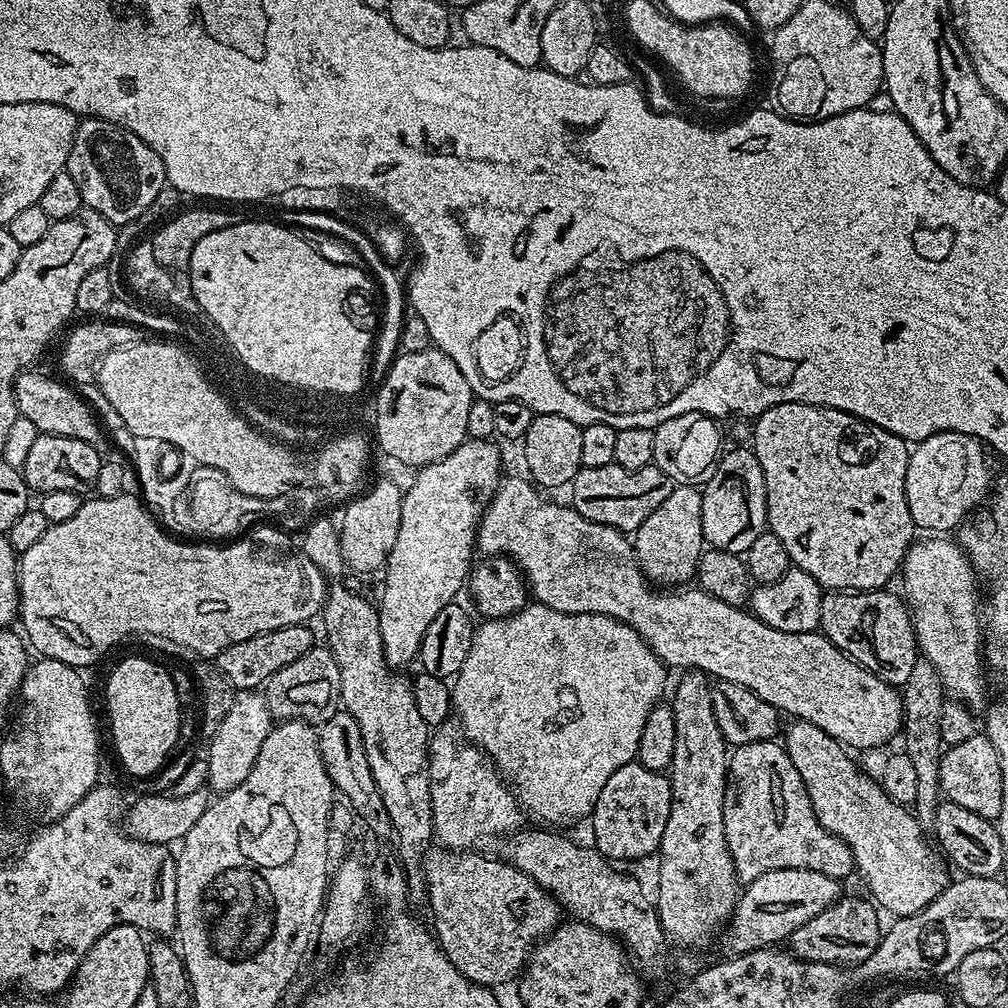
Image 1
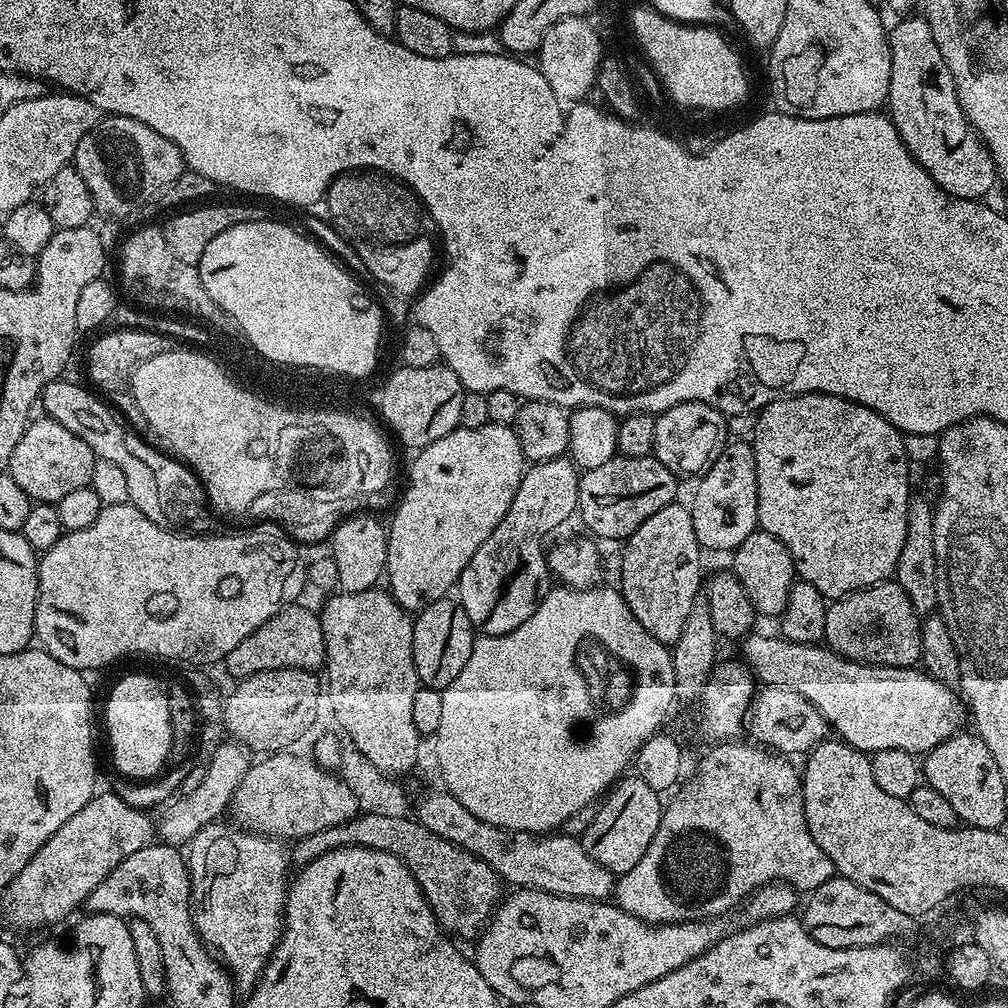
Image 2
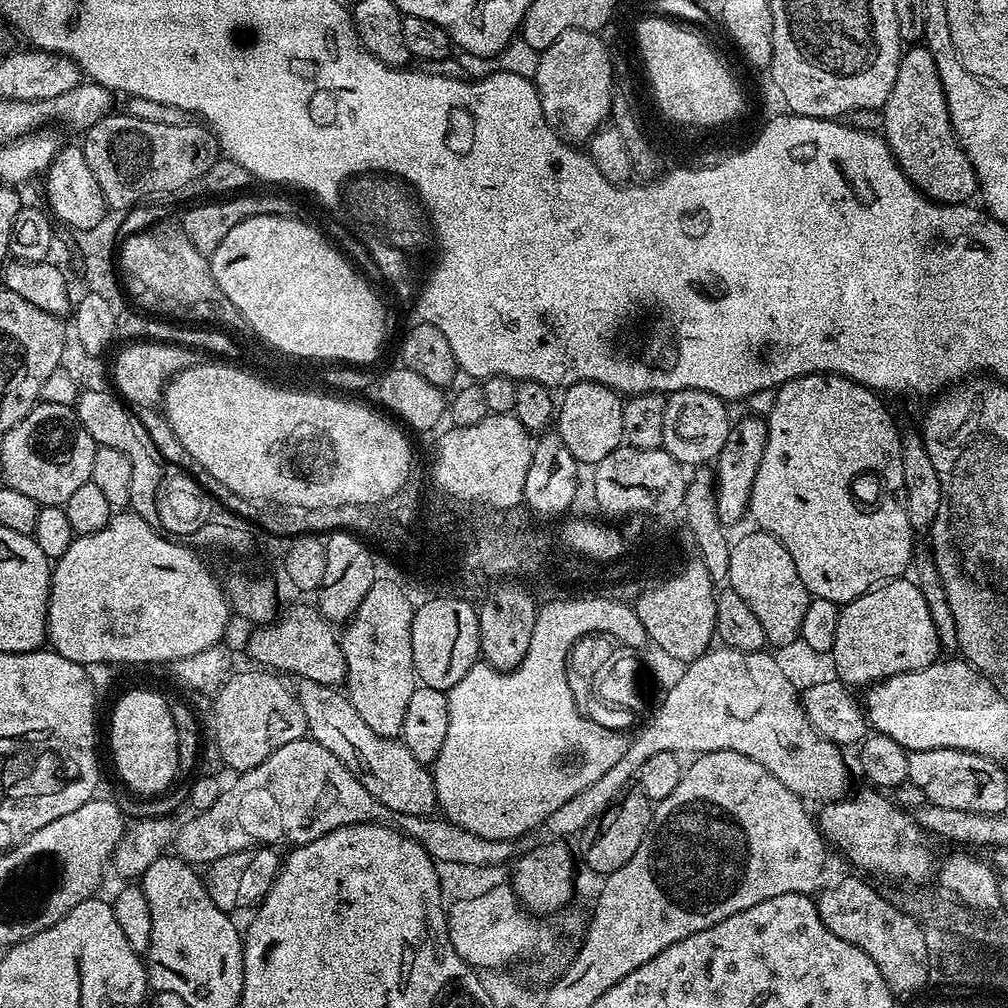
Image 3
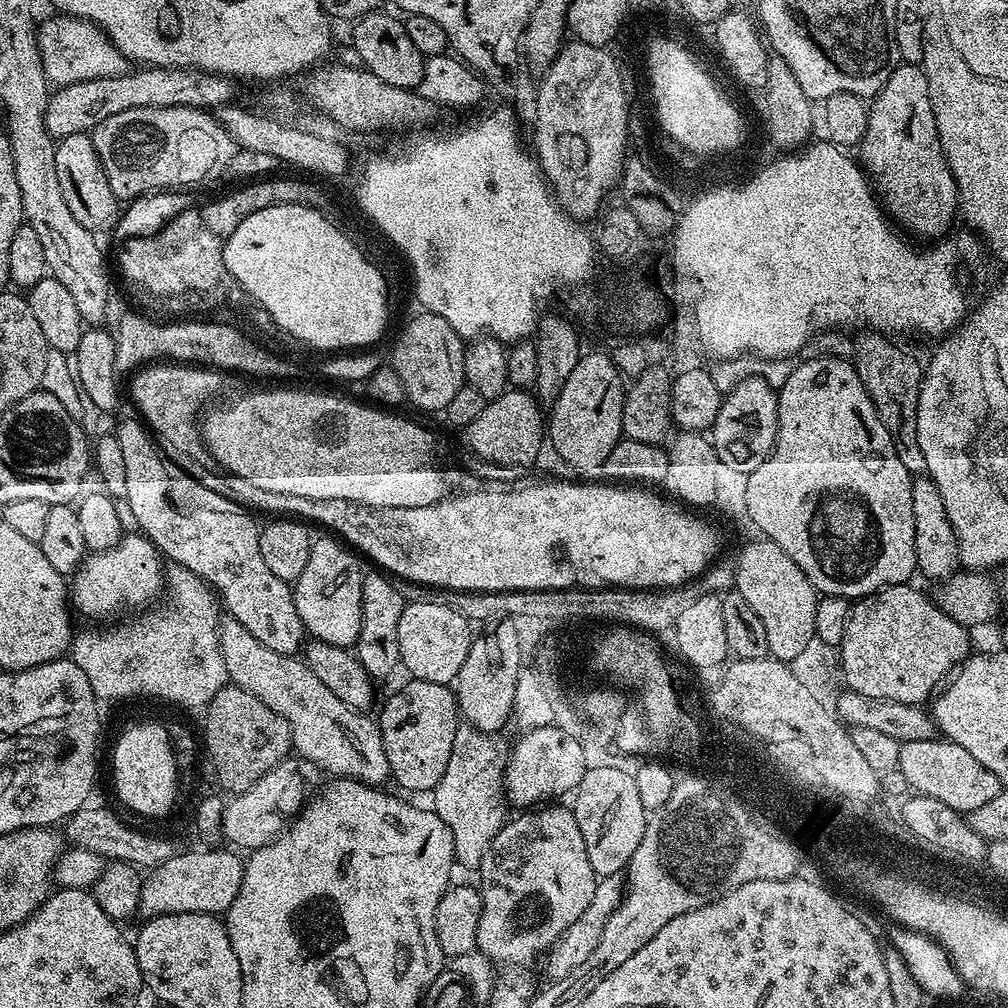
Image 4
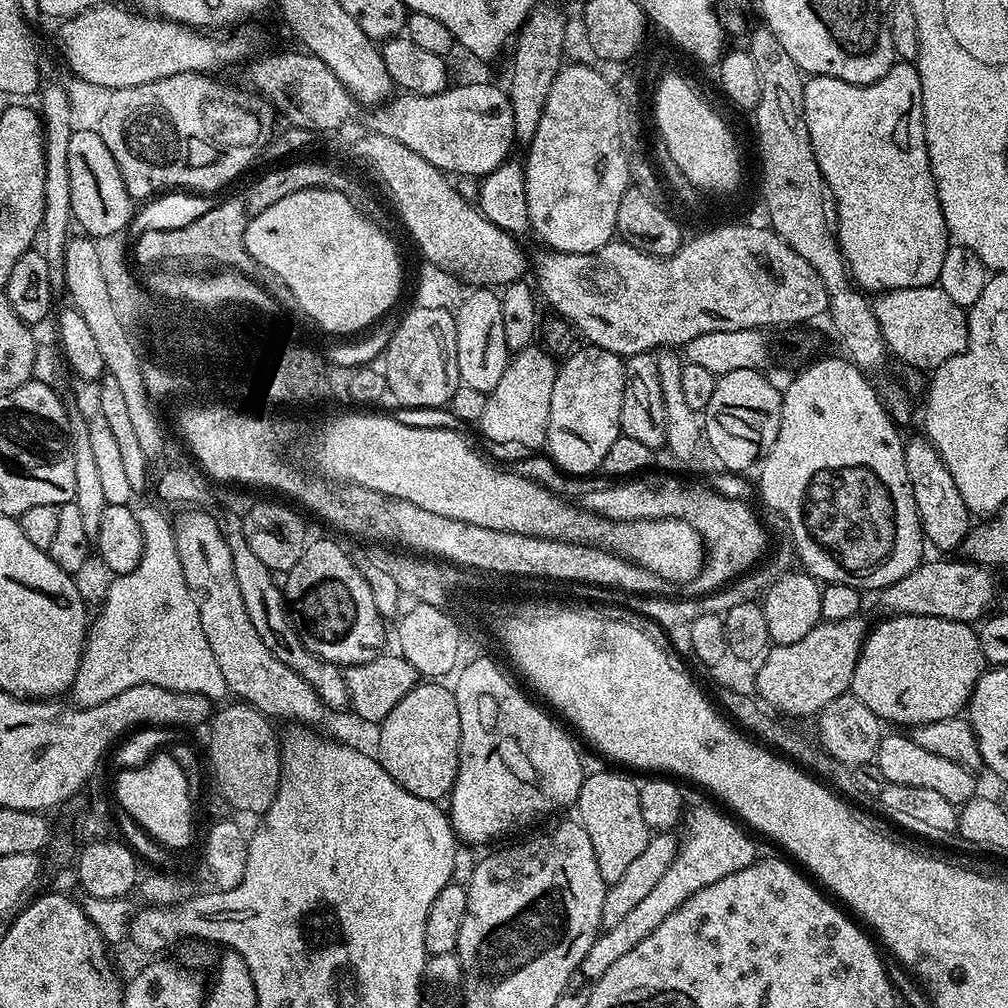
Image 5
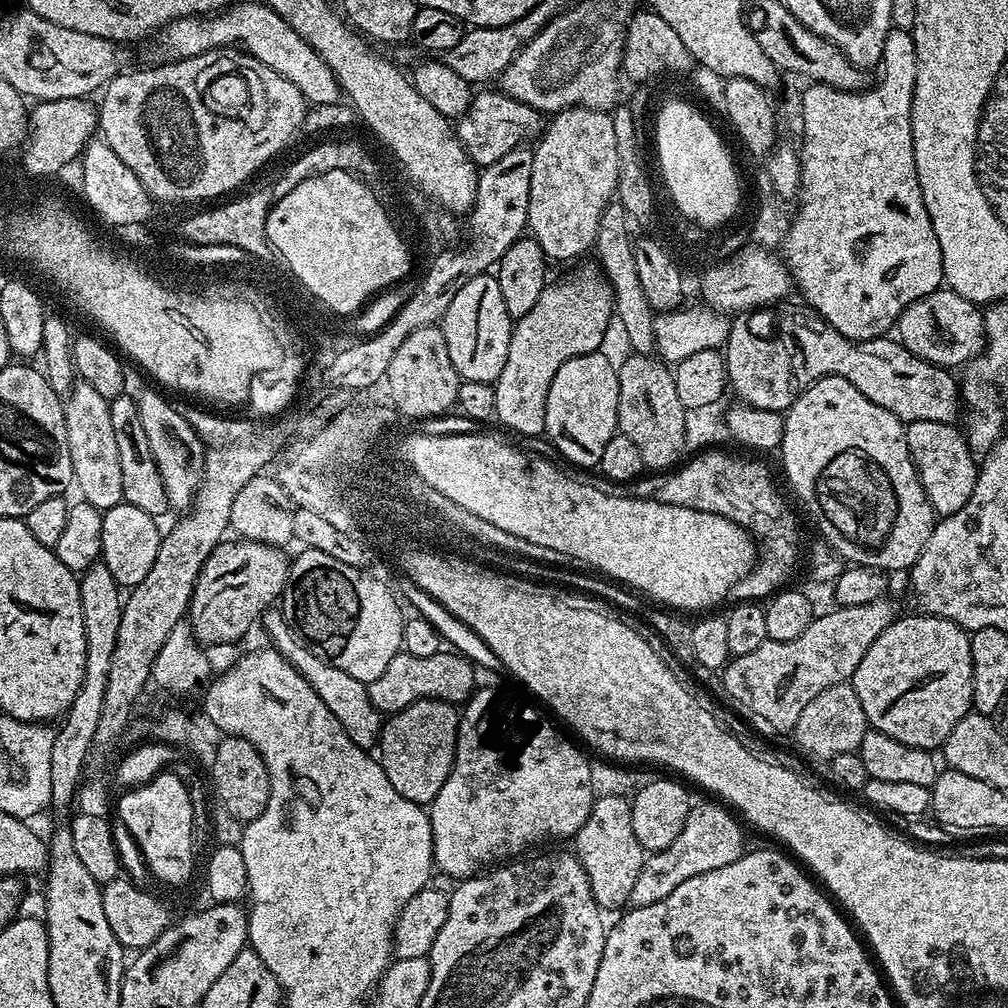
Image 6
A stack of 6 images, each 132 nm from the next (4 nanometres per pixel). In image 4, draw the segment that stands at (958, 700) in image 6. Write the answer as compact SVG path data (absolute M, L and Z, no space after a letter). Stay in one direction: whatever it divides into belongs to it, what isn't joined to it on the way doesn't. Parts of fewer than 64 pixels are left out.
M911 583L891 584L869 596L859 597L849 607L846 632L842 634L842 642L838 646L838 672L844 675L848 683L845 685L851 691L866 694L866 698L920 706L968 659L969 629L946 615L931 595L923 596L912 587Z

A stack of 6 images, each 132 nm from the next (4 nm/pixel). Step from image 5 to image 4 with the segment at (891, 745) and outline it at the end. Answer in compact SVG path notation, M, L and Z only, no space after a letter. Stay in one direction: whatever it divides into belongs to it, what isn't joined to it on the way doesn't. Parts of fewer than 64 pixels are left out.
M937 738L906 742L900 745L896 766L913 793L938 798L938 802L946 802L946 806L961 814L977 810L1002 791L1000 779L952 740Z

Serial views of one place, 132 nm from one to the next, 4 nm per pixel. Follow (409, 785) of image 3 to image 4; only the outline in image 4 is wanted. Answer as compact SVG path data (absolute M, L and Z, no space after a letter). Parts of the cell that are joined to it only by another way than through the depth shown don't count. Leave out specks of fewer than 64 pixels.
M231 618L219 621L220 652L226 664L228 679L235 687L246 690L258 698L258 702L266 702L274 714L282 717L292 731L292 747L295 755L301 760L314 762L316 767L323 770L329 777L345 780L361 780L363 784L384 786L389 783L390 771L386 760L386 750L382 746L382 734L379 723L372 720L363 711L346 706L342 698L338 698L322 683L307 664L296 656L283 656L278 650L270 650L270 646L262 646L242 622Z

